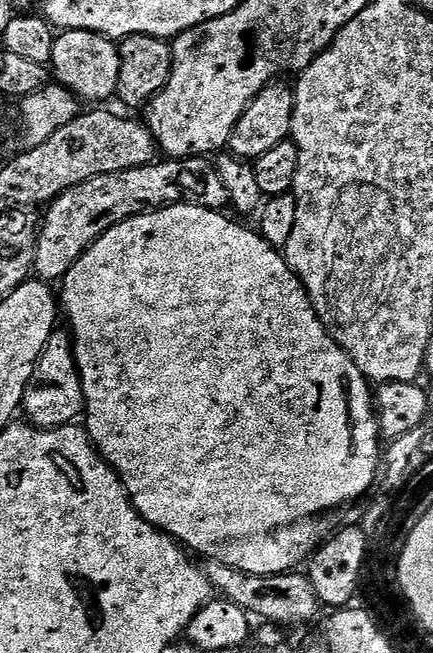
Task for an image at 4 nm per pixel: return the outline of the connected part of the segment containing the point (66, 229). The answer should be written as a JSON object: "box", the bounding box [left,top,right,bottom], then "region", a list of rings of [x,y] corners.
{"box":[34,156,227,282],"region":[[[198,156],[164,158],[141,168],[122,170],[118,174],[102,174],[66,190],[47,205],[43,213],[34,253],[35,275],[45,282],[63,281],[74,261],[106,230],[141,212],[170,204],[197,204],[203,208],[227,209],[226,186],[222,186],[215,163]]]}

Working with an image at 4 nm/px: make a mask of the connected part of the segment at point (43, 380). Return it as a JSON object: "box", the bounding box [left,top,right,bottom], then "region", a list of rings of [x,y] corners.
{"box":[22,330,85,428],"region":[[[57,330],[50,334],[38,362],[34,366],[34,374],[24,391],[22,412],[37,428],[63,428],[81,419],[85,411],[84,387],[80,381],[80,371],[76,365],[76,354],[72,337],[67,331]]]}

